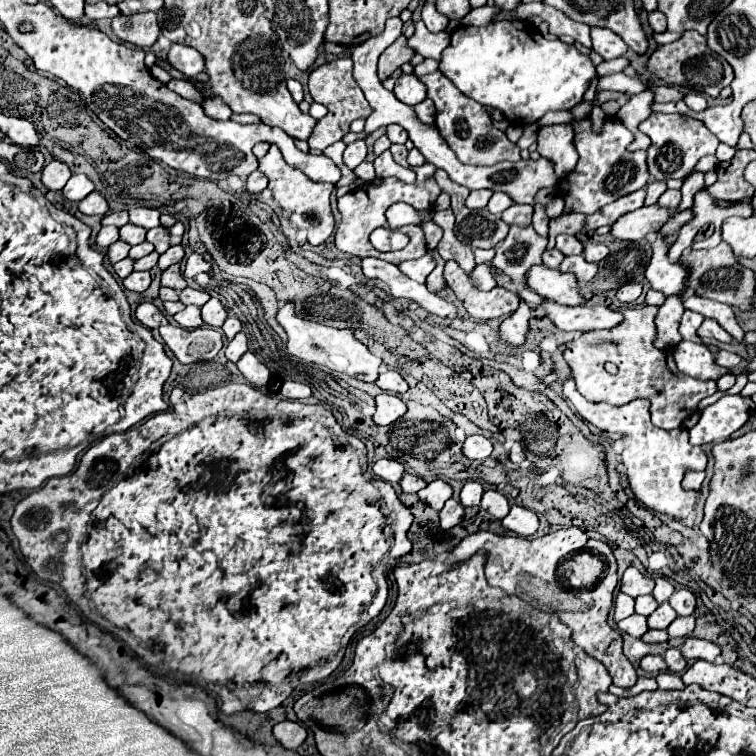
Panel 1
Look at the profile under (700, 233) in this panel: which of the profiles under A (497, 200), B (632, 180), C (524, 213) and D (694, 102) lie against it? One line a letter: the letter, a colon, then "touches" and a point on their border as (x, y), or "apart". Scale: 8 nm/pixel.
A: apart
B: apart
C: apart
D: apart

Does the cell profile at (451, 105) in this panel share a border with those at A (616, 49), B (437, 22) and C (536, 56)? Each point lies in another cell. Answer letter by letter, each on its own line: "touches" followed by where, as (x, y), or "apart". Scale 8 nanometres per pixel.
A: apart
B: apart
C: touches (459, 89)

